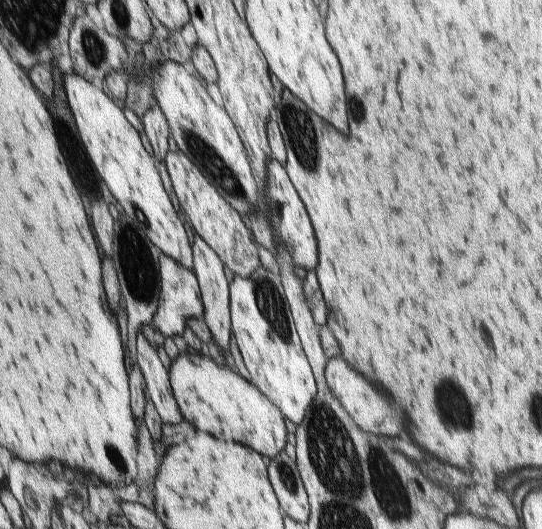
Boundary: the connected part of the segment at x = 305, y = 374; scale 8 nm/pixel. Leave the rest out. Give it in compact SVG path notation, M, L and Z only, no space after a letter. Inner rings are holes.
M262 264L248 279L240 275L233 276L233 329L243 363L253 384L280 407L287 420L300 425L318 389L312 367L297 335L283 283L278 275L265 269Z

